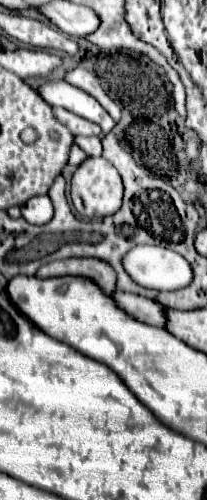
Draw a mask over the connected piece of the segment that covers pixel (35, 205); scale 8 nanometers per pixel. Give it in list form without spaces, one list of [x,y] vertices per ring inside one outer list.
[[[35,196],[21,208],[23,218],[30,224],[43,225],[49,222],[54,214],[54,209],[49,196]]]

